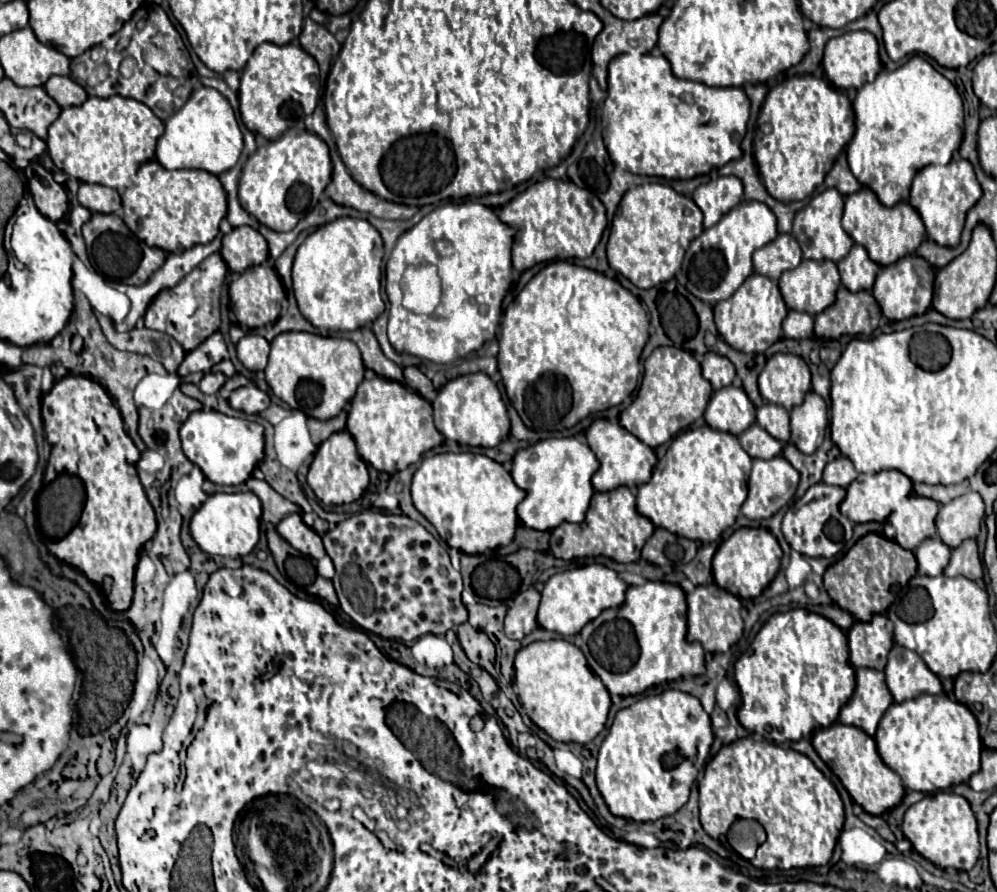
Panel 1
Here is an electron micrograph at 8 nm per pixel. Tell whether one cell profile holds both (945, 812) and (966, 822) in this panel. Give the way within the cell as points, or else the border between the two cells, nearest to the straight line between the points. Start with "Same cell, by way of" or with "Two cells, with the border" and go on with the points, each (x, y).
Same cell, by way of (958, 814)

